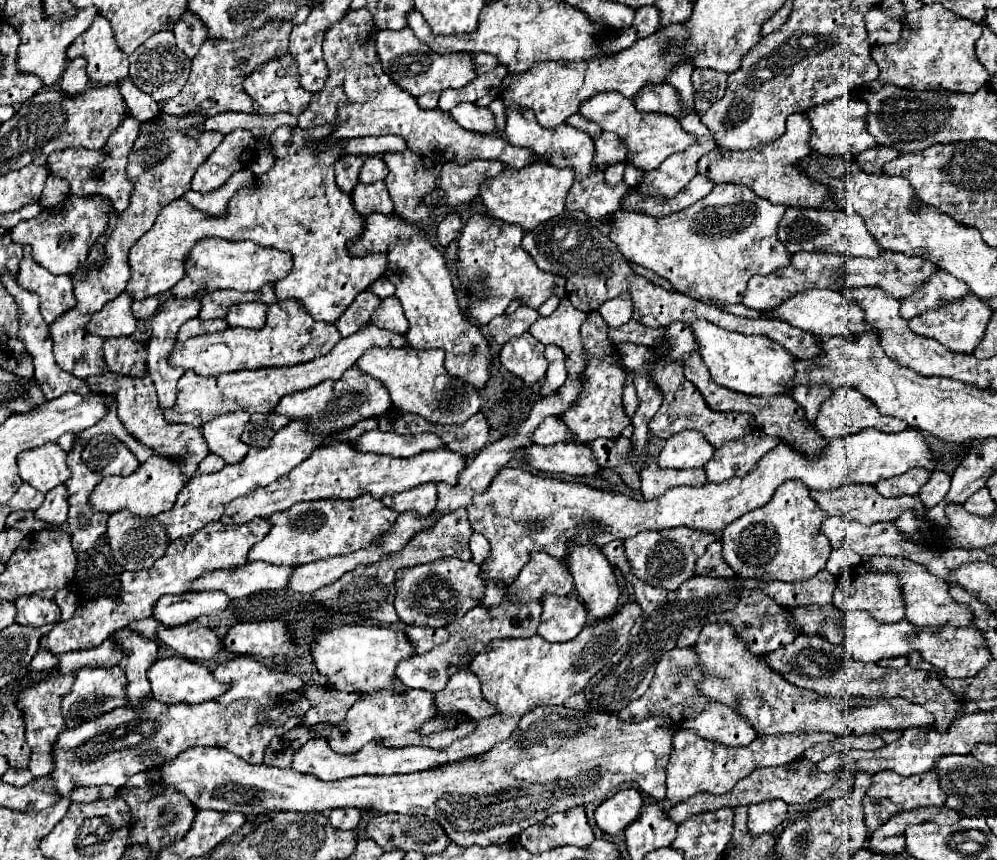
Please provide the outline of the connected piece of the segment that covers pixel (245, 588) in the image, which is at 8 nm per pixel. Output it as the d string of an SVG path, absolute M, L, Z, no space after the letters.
M254 561L252 565L242 565L240 569L222 569L200 577L194 591L224 591L230 597L248 597L270 589L284 589L292 577L294 567L268 565L264 561Z

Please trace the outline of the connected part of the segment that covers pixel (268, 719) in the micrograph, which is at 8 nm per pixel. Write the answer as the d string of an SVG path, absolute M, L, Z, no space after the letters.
M300 691L286 695L270 693L256 701L242 699L230 705L220 705L218 701L166 705L152 699L140 709L118 707L96 721L86 721L76 729L60 733L60 739L54 745L56 769L52 777L56 777L56 787L64 793L64 799L68 799L78 785L110 785L120 789L132 775L152 767L156 757L176 757L182 749L196 745L224 747L248 763L262 763L272 737L294 729L310 707L312 703L300 697Z

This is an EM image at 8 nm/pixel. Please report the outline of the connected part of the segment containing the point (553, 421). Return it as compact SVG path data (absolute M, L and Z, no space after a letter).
M546 417L544 423L540 425L540 429L536 429L534 441L538 445L556 445L556 443L564 443L564 441L574 441L574 433L566 427L566 423L562 419Z

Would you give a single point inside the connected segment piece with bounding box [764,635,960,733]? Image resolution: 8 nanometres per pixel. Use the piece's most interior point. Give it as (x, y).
(812, 663)

